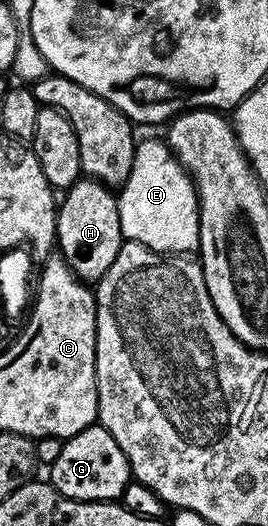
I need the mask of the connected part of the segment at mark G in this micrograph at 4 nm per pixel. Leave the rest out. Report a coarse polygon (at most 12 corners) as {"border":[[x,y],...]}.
{"border":[[103,427],[64,442],[49,482],[67,499],[122,500],[132,482]]}

